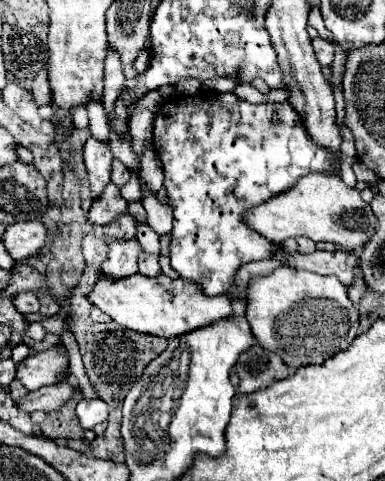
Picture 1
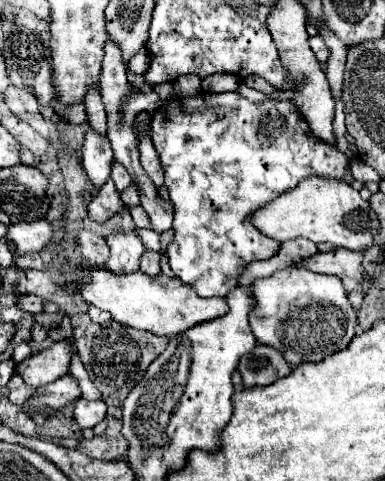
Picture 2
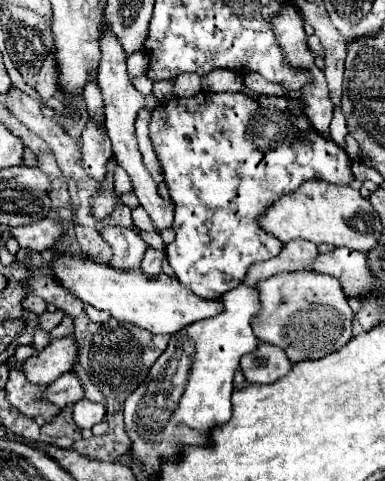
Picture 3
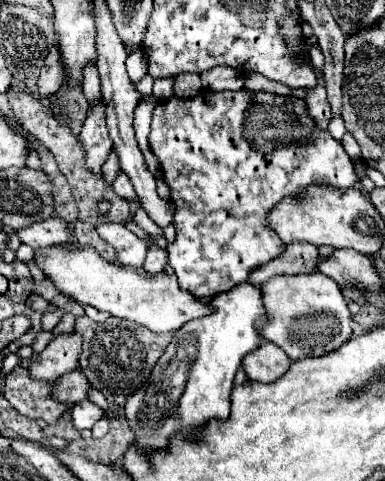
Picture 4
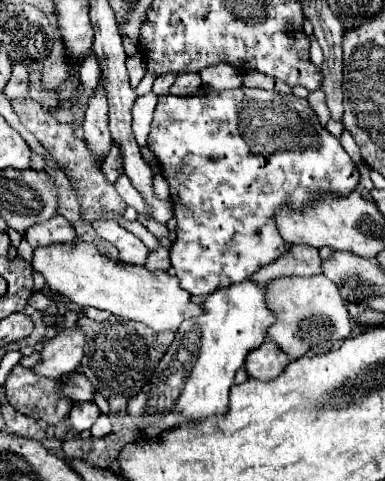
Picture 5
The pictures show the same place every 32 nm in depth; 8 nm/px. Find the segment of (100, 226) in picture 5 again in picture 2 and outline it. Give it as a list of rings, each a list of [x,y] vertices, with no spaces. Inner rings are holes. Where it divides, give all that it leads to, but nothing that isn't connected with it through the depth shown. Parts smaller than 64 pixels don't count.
[[[112,234],[106,238],[110,248],[110,258],[106,260],[104,268],[114,274],[130,274],[138,270],[140,256],[144,252],[144,246],[140,238],[132,234]]]

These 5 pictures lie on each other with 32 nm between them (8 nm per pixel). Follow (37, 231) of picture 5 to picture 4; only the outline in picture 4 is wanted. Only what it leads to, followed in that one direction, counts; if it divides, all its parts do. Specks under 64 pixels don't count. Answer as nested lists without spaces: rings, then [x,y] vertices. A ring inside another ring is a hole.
[[[48,218],[40,224],[30,224],[28,228],[16,230],[16,234],[22,244],[28,244],[34,250],[64,244],[70,238],[70,230],[62,218]]]

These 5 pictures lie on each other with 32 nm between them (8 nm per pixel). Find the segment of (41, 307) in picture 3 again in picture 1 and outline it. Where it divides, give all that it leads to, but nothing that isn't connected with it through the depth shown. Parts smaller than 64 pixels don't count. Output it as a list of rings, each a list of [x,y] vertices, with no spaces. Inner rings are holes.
[[[20,292],[14,296],[14,304],[16,310],[22,314],[30,314],[30,312],[38,312],[40,310],[40,302],[36,298],[34,292]]]

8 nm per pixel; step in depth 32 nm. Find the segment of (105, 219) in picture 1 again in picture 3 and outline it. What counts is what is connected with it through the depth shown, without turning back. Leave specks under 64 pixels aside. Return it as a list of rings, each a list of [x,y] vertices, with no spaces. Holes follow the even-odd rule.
[[[112,158],[108,162],[108,176],[106,176],[106,180],[102,184],[102,192],[92,200],[92,214],[94,214],[96,220],[104,220],[116,208],[116,192],[114,192],[114,182],[112,182],[114,168],[116,168],[116,160]]]

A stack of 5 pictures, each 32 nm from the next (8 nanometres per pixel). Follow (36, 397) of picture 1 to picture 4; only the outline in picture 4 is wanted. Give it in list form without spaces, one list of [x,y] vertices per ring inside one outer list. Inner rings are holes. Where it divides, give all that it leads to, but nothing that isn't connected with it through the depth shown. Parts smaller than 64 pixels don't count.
[[[74,370],[68,376],[60,376],[54,382],[50,396],[62,404],[76,404],[88,398],[88,380],[84,378],[84,374]]]

